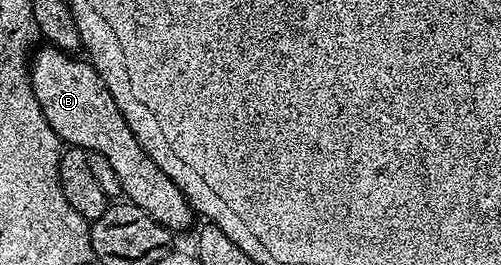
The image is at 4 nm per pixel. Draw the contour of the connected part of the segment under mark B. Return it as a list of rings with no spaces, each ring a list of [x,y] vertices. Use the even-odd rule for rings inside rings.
[[[48,44],[32,55],[29,68],[31,88],[35,88],[35,100],[39,100],[47,124],[51,124],[62,143],[104,156],[111,168],[115,168],[115,176],[119,176],[122,195],[143,208],[151,220],[163,224],[163,228],[170,232],[187,229],[195,219],[195,211],[185,193],[161,171],[151,156],[147,156],[147,152],[143,152],[139,140],[135,140],[135,132],[127,128],[119,104],[115,104],[107,84],[103,84],[103,76],[99,76],[96,68],[84,57],[77,57],[81,56]]]

